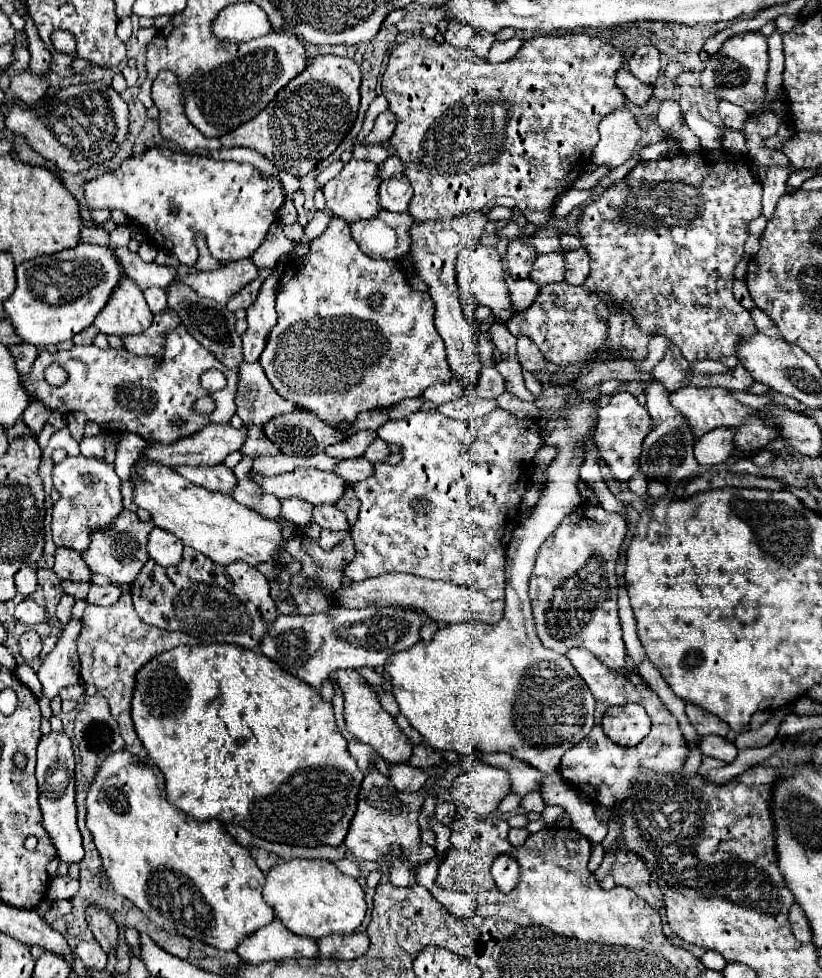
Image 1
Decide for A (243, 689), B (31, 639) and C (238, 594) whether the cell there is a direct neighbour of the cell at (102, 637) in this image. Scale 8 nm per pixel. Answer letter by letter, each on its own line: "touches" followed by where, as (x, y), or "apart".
A: touches (133, 696)
B: apart
C: touches (152, 625)

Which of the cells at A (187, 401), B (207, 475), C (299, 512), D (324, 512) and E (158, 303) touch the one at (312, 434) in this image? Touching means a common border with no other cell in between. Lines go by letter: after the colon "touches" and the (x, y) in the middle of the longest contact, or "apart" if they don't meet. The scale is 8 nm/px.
A: apart
B: apart
C: apart
D: apart
E: apart

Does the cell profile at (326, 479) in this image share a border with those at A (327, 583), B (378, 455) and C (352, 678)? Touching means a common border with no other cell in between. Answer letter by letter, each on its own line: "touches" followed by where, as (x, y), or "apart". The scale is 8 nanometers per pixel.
A: apart
B: apart
C: apart

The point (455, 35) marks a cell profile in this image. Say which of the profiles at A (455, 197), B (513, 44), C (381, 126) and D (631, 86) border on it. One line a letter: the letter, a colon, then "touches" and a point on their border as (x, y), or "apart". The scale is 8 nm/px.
A: touches (457, 47)
B: apart
C: apart
D: apart

